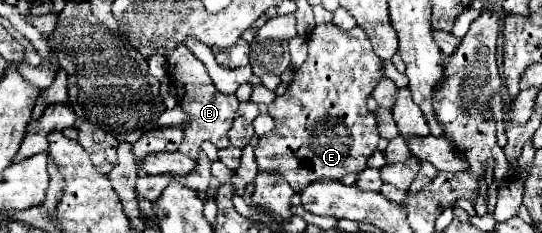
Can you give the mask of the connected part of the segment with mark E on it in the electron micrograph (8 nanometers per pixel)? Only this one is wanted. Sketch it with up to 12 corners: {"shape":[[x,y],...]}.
{"shape":[[333,23],[269,103],[259,171],[299,193],[367,169],[383,61]]}

